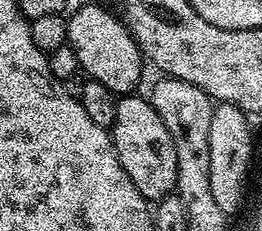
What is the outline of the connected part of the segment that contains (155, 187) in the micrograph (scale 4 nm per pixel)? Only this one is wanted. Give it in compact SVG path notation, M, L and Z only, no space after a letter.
M124 94L117 99L114 122L110 129L112 142L116 148L118 160L123 170L130 176L131 182L149 202L158 202L163 196L171 196L176 191L178 178L178 158L174 154L174 142L158 114L154 110L151 99L140 97L140 94Z

